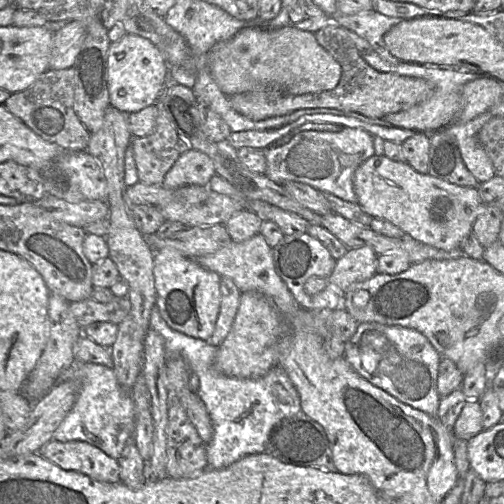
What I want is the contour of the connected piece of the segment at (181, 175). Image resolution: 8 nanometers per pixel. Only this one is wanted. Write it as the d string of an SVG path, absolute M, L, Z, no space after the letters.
M190 149L180 154L177 161L167 172L162 182L166 189L177 189L186 185L208 185L216 175L212 159L205 153Z

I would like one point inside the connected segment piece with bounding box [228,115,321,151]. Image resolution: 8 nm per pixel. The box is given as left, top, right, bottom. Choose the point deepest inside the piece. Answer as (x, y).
(262, 140)

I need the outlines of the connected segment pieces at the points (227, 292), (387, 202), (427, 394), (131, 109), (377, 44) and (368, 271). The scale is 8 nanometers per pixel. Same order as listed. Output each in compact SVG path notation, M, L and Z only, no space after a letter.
M229 277L221 278L220 292L221 304L219 315L216 321L215 330L207 341L215 347L221 345L231 330L241 296L240 290Z
M373 155L355 170L353 188L357 203L372 218L387 220L400 228L408 237L432 247L451 251L461 248L464 239L473 233L473 224L484 203L477 189L458 186L429 174L420 174L406 162Z
M377 322L359 323L355 334L345 343L343 357L374 386L414 409L437 415L441 398L437 391L441 355L419 331Z
M126 34L112 42L107 56L107 83L111 107L124 113L135 113L153 105L166 86L168 64L162 53L149 40Z
M374 9L361 11L356 14L352 15L344 15L344 14L336 14L336 15L329 15L329 16L336 16L336 22L353 32L355 32L360 37L364 38L368 43L372 46L372 48L379 54L379 56L389 63L401 63L396 57L394 57L388 50L383 40L384 34L394 25L399 24L403 19L401 18L394 18L388 17L383 15Z
M369 247L352 248L336 264L327 284L337 287L342 293L354 283L368 280L377 273L378 255Z

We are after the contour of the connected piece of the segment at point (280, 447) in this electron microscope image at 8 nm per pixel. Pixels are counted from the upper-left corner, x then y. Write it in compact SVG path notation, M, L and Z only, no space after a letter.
M302 410L293 416L281 419L273 426L266 443L265 453L286 464L323 468L329 472L336 472L329 440L323 427Z

